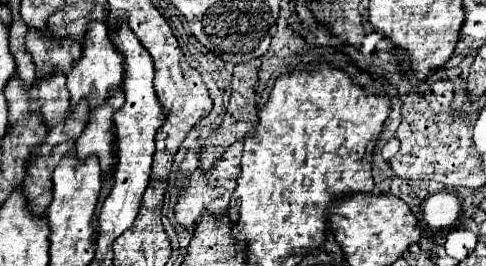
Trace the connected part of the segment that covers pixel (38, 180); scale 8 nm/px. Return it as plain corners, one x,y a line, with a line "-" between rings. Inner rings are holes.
77,105
77,109
71,107
69,117
65,117
65,121
61,121
61,125
57,125
57,127
53,127
53,129
47,131
45,141
39,145
37,157
33,157
33,165
27,165
27,175
25,175
23,191
27,193
27,199
29,199
29,205
31,205
33,213
43,215
47,211
47,207
51,203
51,197
53,197
53,193
51,193
51,189
53,189
51,173
57,167
57,163
61,161
61,157
67,155
67,153
71,153
75,149
75,141
81,135
85,123
87,123
87,117
89,117
89,105

